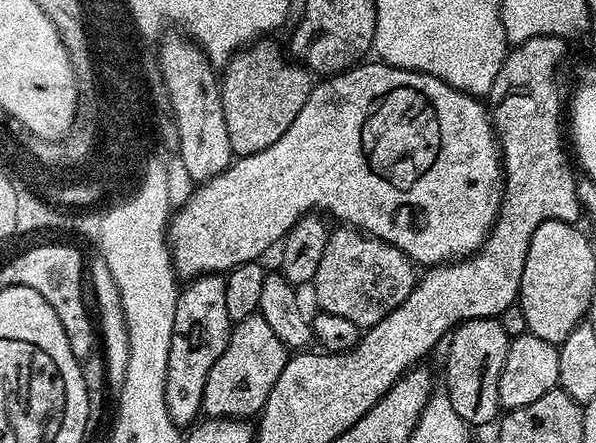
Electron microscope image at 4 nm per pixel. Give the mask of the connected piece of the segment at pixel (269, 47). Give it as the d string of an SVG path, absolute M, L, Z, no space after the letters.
M257 40L228 59L219 79L220 99L230 136L233 155L262 152L294 124L294 116L302 112L302 104L310 96L314 78L303 65L284 66L284 54L272 40Z

